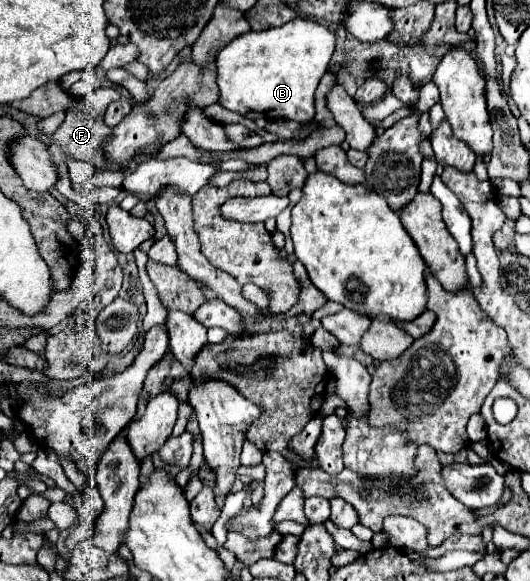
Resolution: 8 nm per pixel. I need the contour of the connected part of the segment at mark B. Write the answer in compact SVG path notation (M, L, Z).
M296 17L290 23L266 31L250 31L226 45L218 59L220 105L248 119L290 119L308 123L314 119L314 91L328 69L336 47L334 33L312 19Z

